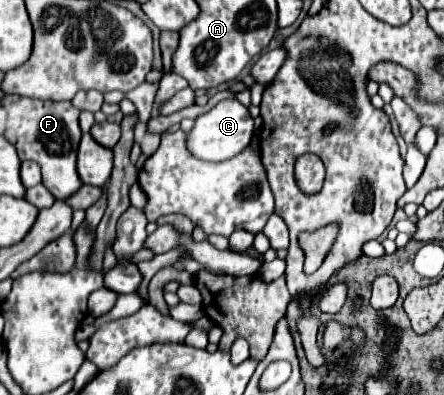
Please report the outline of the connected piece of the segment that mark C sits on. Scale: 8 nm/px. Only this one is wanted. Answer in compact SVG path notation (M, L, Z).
M235 98L221 100L217 106L213 106L207 114L199 116L195 120L193 130L187 134L187 146L191 148L191 154L195 154L201 160L227 160L237 156L241 150L245 150L253 138L253 118L249 110Z

